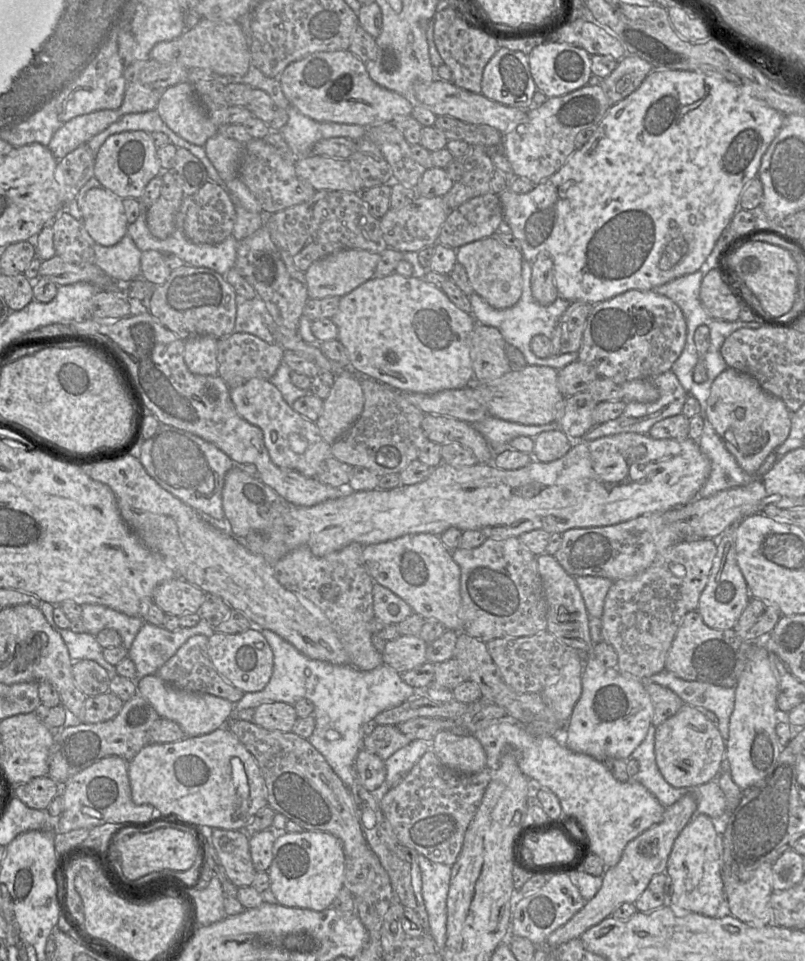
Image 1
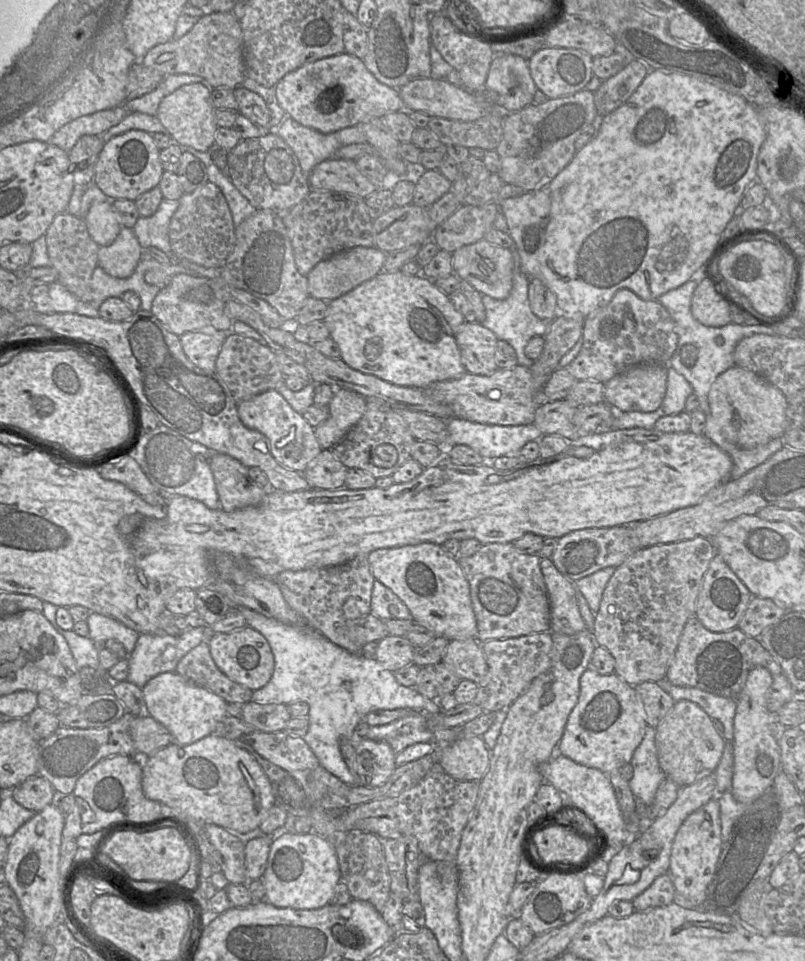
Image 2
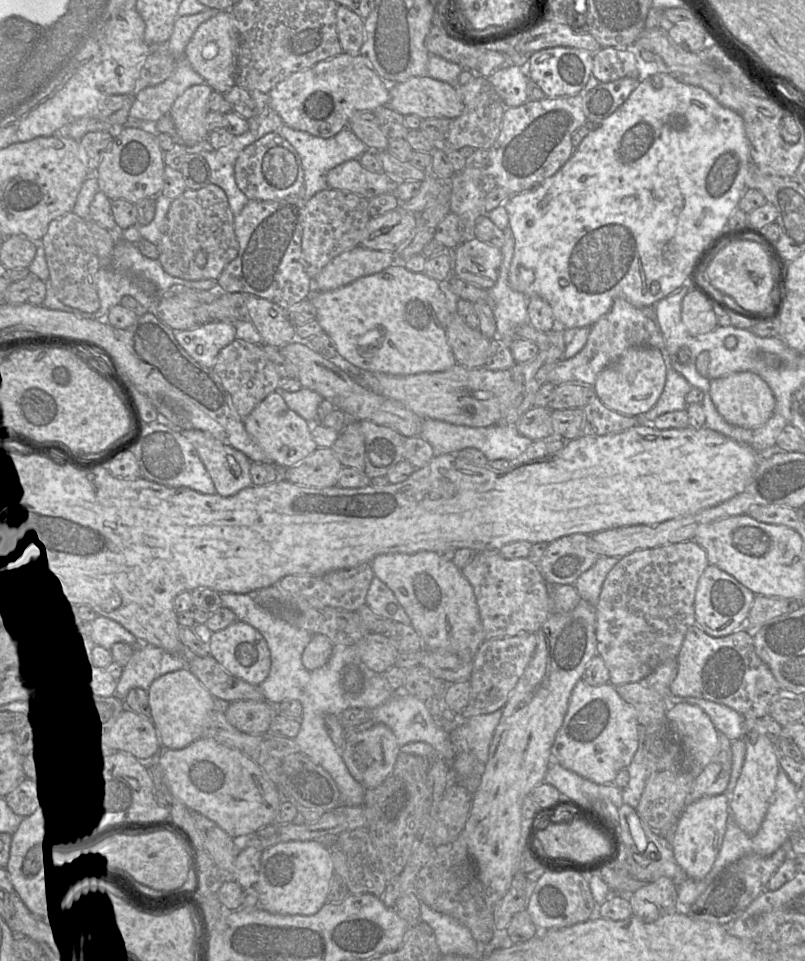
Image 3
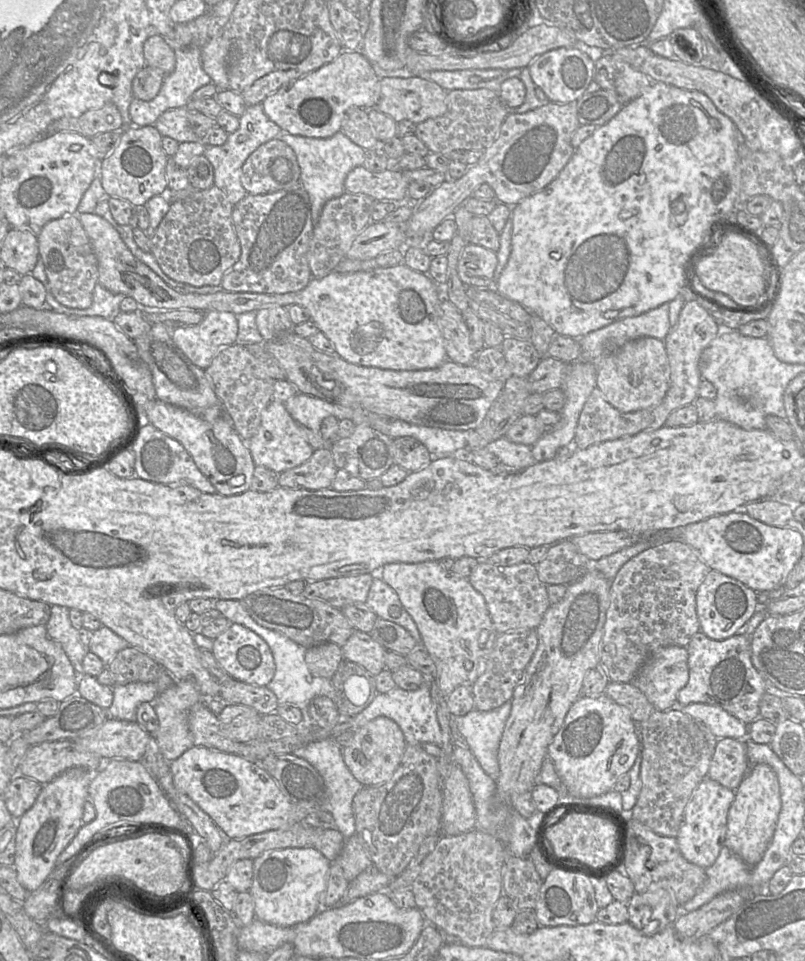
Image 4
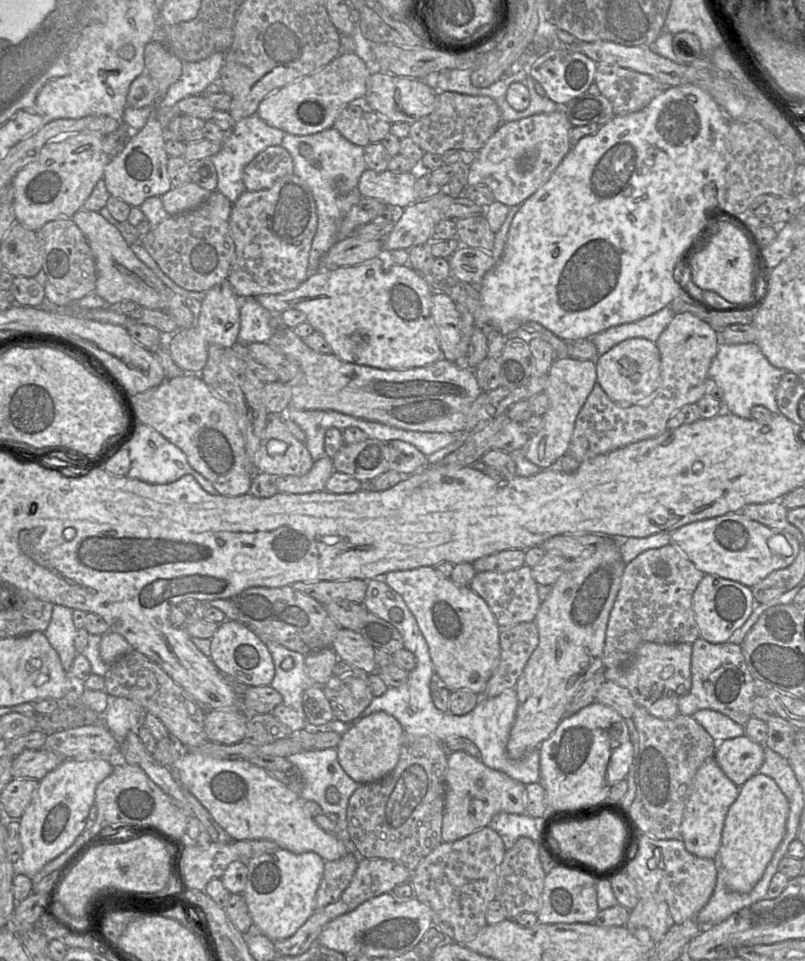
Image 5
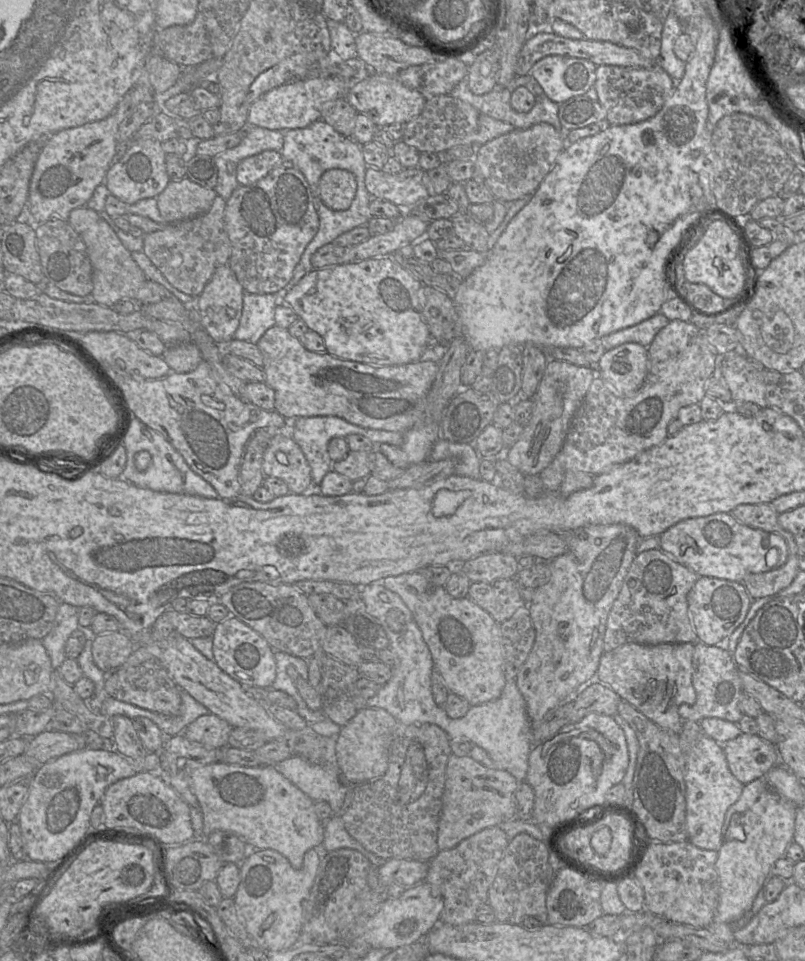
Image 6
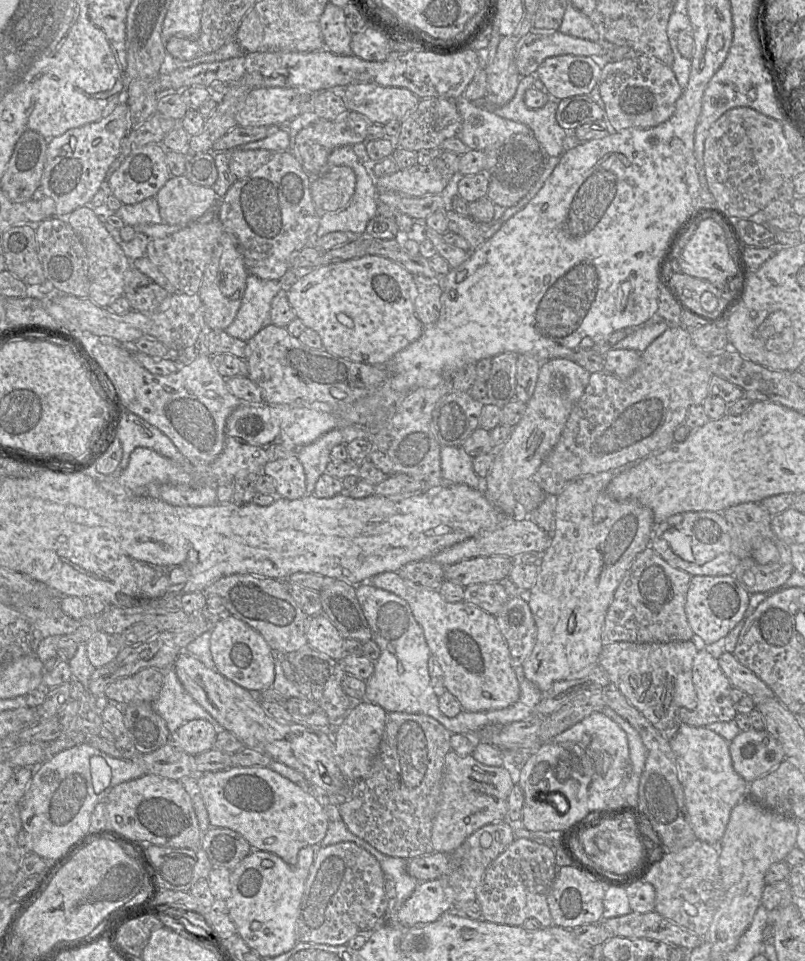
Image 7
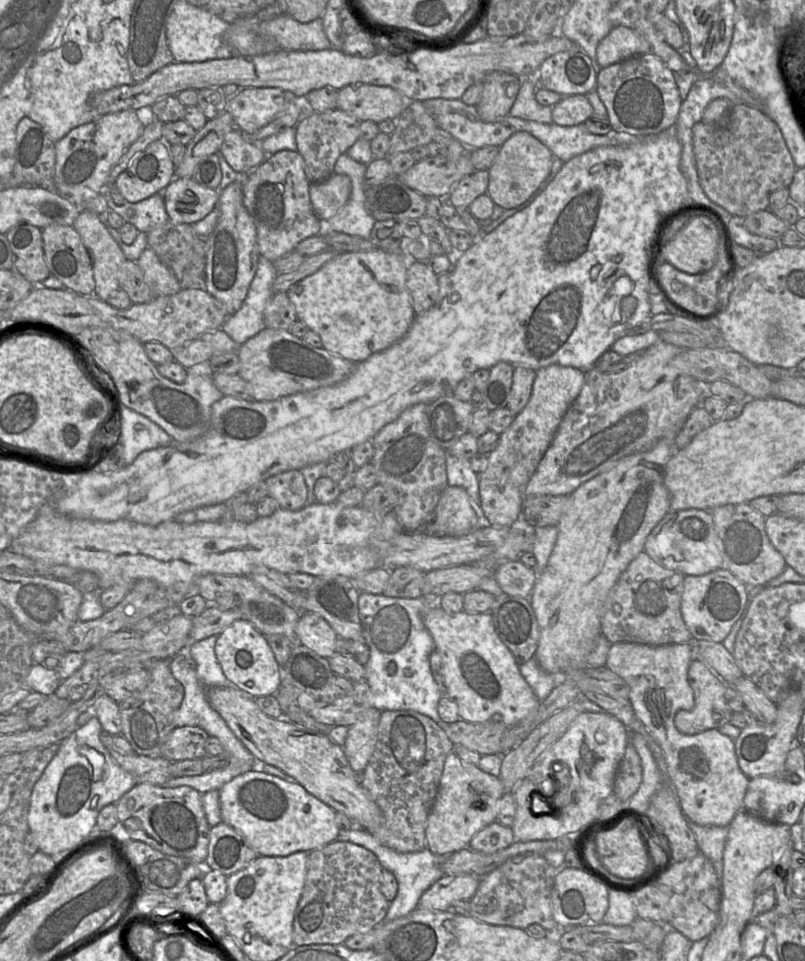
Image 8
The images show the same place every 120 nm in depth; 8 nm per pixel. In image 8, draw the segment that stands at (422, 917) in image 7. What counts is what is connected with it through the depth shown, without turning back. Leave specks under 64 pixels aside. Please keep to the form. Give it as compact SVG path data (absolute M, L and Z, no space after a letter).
M443 875L422 894L418 908L430 911L448 910L457 900L471 899L479 883L480 877L476 875Z

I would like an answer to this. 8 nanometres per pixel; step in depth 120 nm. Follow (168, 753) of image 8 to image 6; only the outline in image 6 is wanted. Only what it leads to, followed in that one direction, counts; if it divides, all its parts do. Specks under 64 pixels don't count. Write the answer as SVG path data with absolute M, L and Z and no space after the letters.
M210 712L190 723L182 735L205 747L224 748L228 746L232 728L226 720Z

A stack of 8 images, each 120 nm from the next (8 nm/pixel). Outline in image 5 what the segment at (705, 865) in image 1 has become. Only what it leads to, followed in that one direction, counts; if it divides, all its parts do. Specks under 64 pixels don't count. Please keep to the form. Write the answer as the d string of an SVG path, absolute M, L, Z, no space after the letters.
M715 757L706 759L694 778L681 823L680 839L688 852L700 858L715 860L721 846L722 830L728 809L737 799L738 793L739 787L725 775Z

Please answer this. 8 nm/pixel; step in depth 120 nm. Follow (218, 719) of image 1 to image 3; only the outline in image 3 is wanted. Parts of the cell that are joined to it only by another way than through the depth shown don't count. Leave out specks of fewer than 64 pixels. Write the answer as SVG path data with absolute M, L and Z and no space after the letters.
M187 668L158 677L147 693L151 720L162 748L182 749L203 736L204 722L214 710L215 698Z

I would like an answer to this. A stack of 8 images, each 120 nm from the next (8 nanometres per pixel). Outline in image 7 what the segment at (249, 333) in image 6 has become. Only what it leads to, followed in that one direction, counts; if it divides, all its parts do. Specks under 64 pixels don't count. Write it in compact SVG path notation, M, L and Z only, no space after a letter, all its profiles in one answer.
M248 275L240 308L233 322L224 330L247 342L271 322L271 303L282 285L279 280L262 280Z

